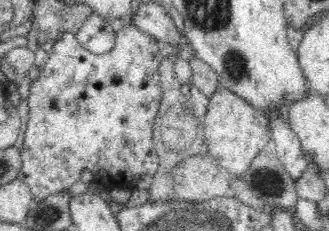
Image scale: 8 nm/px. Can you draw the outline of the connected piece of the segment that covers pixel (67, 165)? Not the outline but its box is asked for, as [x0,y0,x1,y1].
[19,22,163,205]

